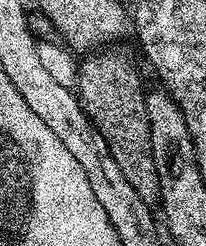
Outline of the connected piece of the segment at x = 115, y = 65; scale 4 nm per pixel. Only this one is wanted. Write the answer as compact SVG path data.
M92 53L80 63L78 98L80 108L98 129L102 141L110 149L110 157L122 169L122 177L153 209L160 207L158 165L154 165L154 149L150 145L150 117L146 113L146 87L140 84L140 75L128 59L112 53Z

